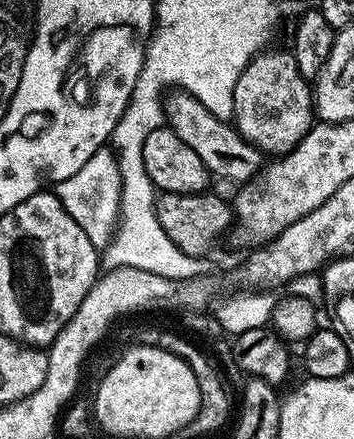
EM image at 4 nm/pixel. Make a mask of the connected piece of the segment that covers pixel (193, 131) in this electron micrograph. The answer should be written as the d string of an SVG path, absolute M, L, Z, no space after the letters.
M184 91L174 92L174 97L170 96L165 104L165 115L168 128L173 130L199 159L208 167L210 174L214 178L226 177L229 181L239 181L237 183L249 183L262 172L263 164L261 158L263 153L257 146L246 141L236 128L229 121L220 121L199 99L195 99L190 93Z

